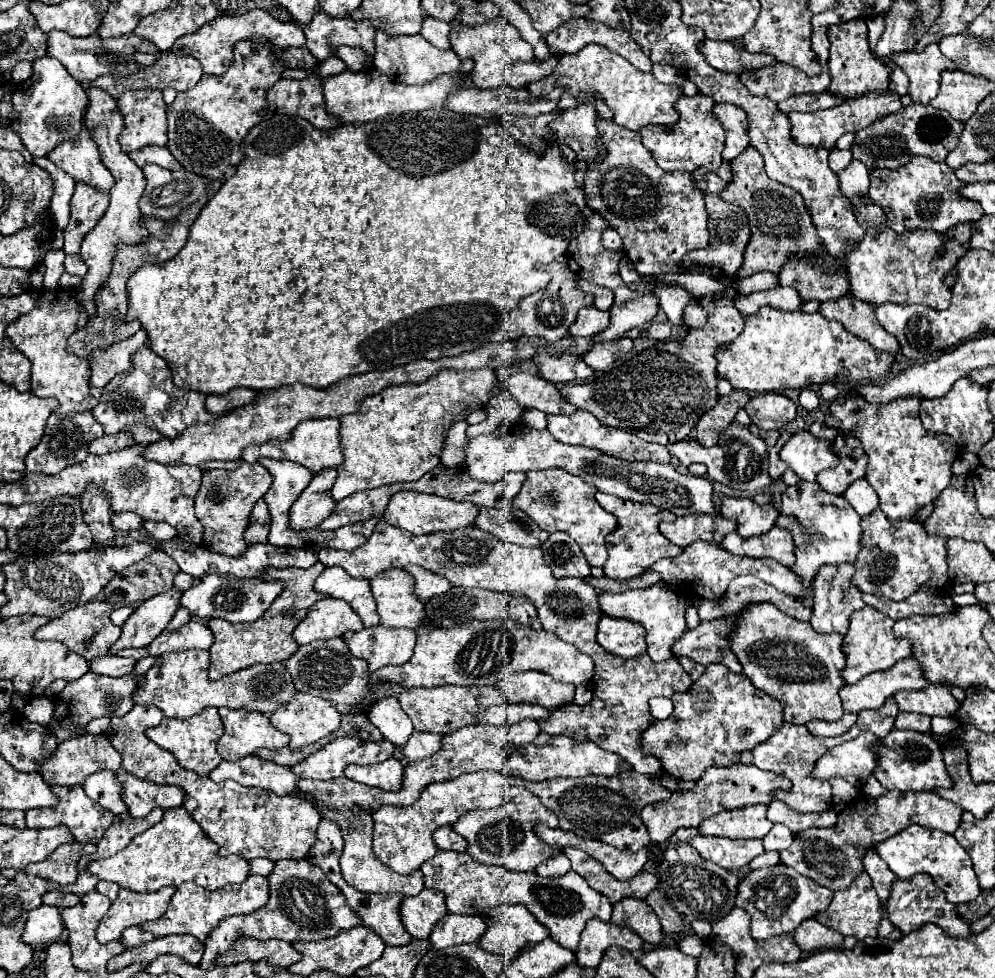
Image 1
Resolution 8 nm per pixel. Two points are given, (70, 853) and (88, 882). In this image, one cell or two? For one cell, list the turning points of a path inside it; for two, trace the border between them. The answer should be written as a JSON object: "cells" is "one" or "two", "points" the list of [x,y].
{"cells":"two","points":[[63,885],[73,884],[76,881],[78,873],[77,863],[80,861],[80,858],[82,856],[90,856]]}

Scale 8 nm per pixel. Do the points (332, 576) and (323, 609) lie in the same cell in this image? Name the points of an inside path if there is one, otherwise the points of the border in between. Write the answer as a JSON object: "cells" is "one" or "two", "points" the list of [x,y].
{"cells":"two","points":[[327,597],[339,598],[347,602],[352,607],[352,610],[360,616],[365,627]]}

